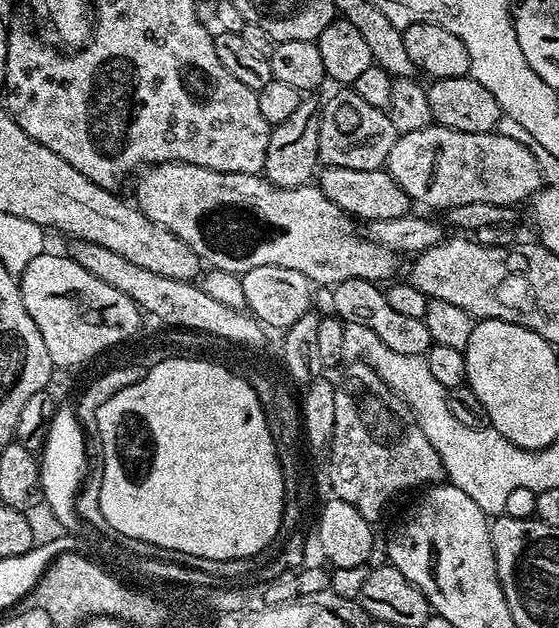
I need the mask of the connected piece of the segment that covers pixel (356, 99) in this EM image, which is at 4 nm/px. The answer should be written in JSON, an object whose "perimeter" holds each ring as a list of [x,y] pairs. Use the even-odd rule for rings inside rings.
{"perimeter":[[[344,87],[320,110],[318,127],[318,151],[325,166],[354,167],[354,171],[374,171],[387,166],[390,147],[394,147],[397,131],[390,123],[387,112],[378,107],[370,107],[362,95],[353,93],[351,88]]]}

